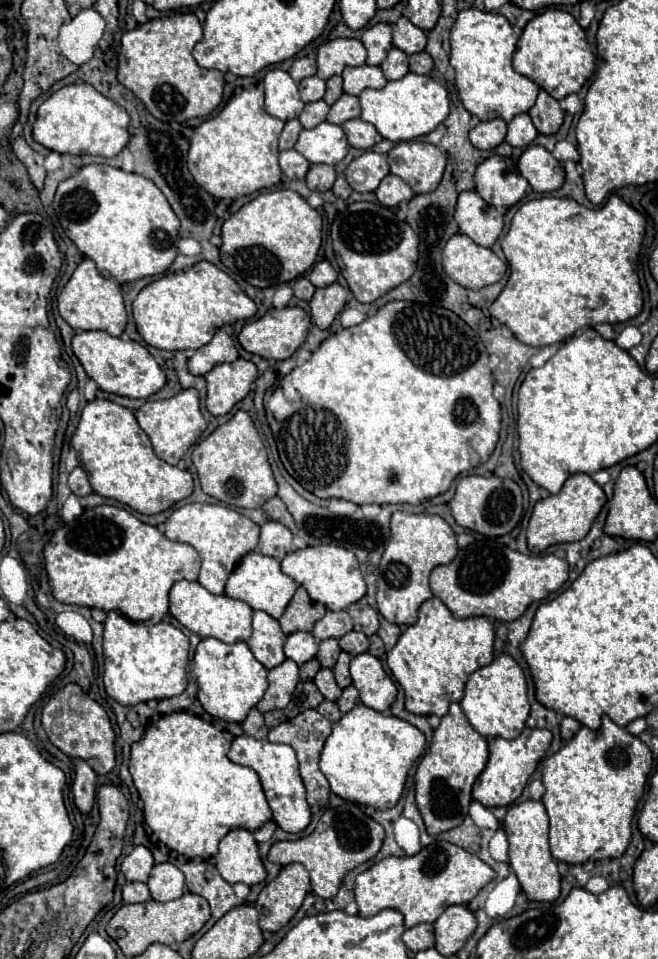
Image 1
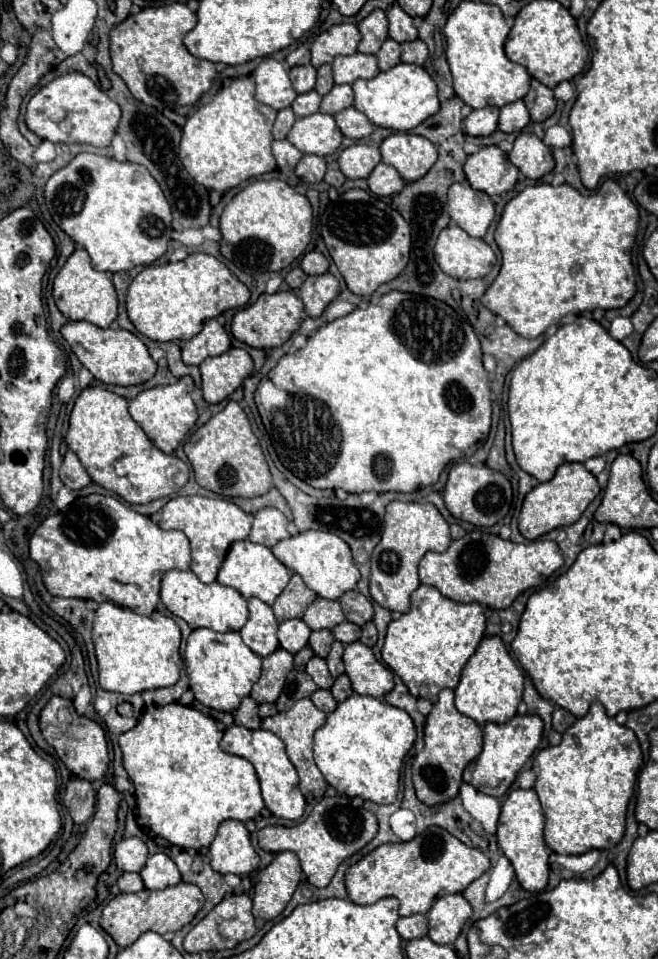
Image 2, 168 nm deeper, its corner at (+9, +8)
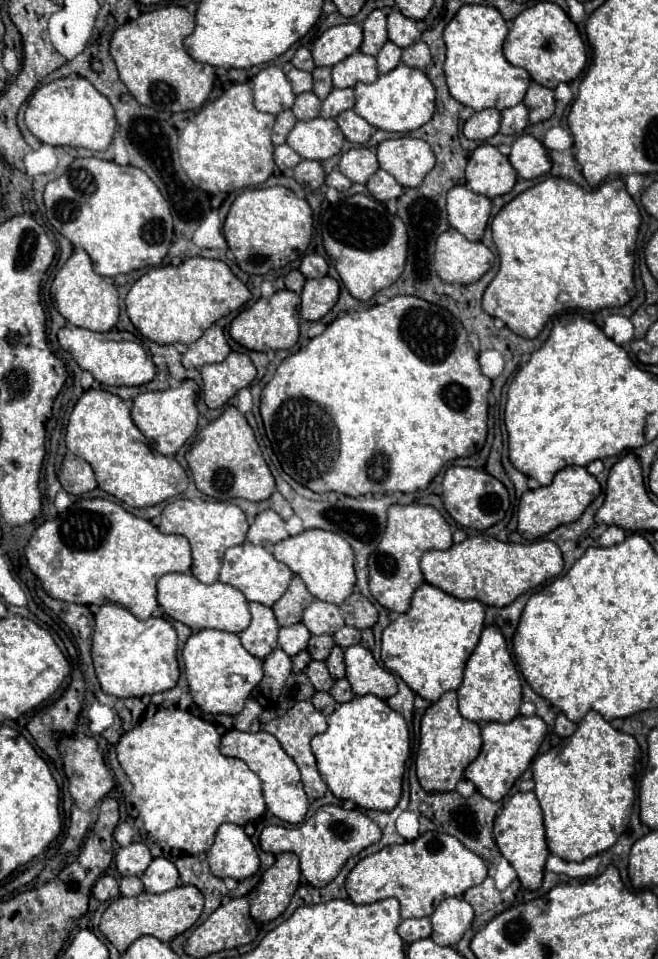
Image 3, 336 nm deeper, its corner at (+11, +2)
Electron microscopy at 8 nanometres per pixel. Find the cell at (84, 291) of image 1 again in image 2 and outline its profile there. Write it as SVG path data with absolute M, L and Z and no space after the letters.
M78 247L68 261L64 263L64 267L58 271L56 279L54 279L54 291L52 297L56 301L56 307L60 309L60 313L70 319L70 321L88 321L94 323L98 327L110 327L112 321L116 319L116 311L118 311L118 299L116 299L116 291L112 285L112 279L108 273L96 271L90 265L90 255L86 253L86 249Z

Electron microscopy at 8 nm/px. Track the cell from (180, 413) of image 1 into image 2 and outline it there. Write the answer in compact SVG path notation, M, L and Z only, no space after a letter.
M182 377L174 385L146 389L146 391L138 393L130 401L130 415L132 415L132 419L144 429L144 433L148 435L148 439L162 453L174 453L174 449L178 447L178 443L186 437L186 433L198 421L196 405L192 401L192 389L194 389L194 381L190 377Z

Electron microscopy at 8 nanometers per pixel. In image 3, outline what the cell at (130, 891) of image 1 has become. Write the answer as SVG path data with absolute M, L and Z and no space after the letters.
M122 877L120 881L120 893L124 897L134 897L134 895L140 895L144 891L144 885L138 877Z

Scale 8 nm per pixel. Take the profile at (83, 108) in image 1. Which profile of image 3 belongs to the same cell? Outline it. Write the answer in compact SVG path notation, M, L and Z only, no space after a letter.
M80 75L62 77L42 85L28 101L26 125L34 137L48 145L70 145L92 151L106 151L116 131L116 117L110 101Z

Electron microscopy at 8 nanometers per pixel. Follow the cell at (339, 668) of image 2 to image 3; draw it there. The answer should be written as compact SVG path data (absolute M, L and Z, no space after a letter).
M336 645L332 649L332 653L330 653L330 657L326 659L326 665L328 665L328 669L330 669L334 679L342 679L346 675L346 669L344 669L344 649Z

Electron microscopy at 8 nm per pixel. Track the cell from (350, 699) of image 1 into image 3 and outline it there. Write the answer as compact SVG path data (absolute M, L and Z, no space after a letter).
M338 679L338 681L334 683L334 687L332 687L330 695L332 695L332 697L334 697L334 701L338 701L338 703L346 703L346 701L350 701L350 699L354 697L354 693L352 693L352 689L350 689L348 679Z

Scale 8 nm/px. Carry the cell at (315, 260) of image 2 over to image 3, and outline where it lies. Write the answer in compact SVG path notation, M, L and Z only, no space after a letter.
M316 252L304 254L300 261L300 271L306 279L316 279L316 277L324 277L328 273L329 265L324 261L324 257Z

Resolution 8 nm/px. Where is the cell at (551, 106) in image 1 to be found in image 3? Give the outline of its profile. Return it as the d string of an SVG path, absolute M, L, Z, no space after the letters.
M532 81L530 89L524 97L524 105L530 111L530 123L542 123L542 121L550 119L554 113L554 105L556 105L554 91Z

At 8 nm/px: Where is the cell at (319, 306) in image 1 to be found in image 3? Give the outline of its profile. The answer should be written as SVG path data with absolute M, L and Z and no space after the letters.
M320 277L320 279L308 279L302 291L302 305L300 315L306 321L318 321L322 319L338 301L338 281L332 277Z

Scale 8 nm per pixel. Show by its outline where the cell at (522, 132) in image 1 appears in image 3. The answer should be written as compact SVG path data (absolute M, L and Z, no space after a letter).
M522 103L502 111L500 131L504 135L520 135L526 129L526 125L528 125L528 109Z

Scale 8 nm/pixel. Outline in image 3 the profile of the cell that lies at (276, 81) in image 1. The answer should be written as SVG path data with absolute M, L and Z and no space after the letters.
M276 65L264 67L252 79L252 89L254 89L254 107L258 111L272 113L272 115L290 109L296 99L284 71Z

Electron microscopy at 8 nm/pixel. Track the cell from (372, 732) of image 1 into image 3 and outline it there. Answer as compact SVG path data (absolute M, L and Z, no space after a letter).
M376 695L354 697L328 715L328 729L312 739L318 771L338 799L350 799L362 809L392 811L402 795L404 765L410 756L410 735L400 713Z

